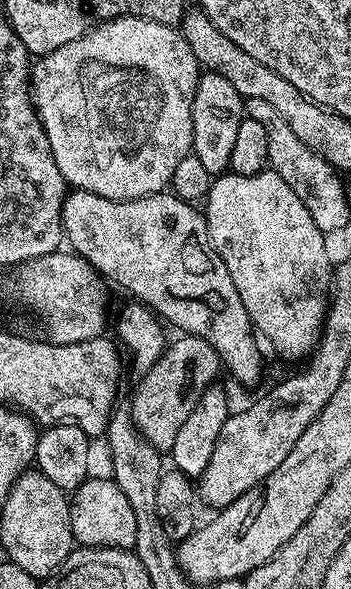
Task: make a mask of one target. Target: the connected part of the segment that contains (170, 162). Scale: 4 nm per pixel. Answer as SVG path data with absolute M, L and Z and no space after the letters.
M118 16L115 20L108 20L86 32L81 38L65 42L65 46L57 46L57 50L38 57L31 70L31 100L35 103L35 113L39 115L41 126L45 130L45 138L49 138L53 162L57 162L57 170L61 170L68 185L72 189L80 188L93 194L101 194L101 198L106 200L145 198L154 192L164 191L175 177L177 166L181 166L181 158L190 156L193 152L193 94L197 90L200 75L197 58L193 58L193 50L189 50L189 42L185 42L178 27L146 20L140 16Z

